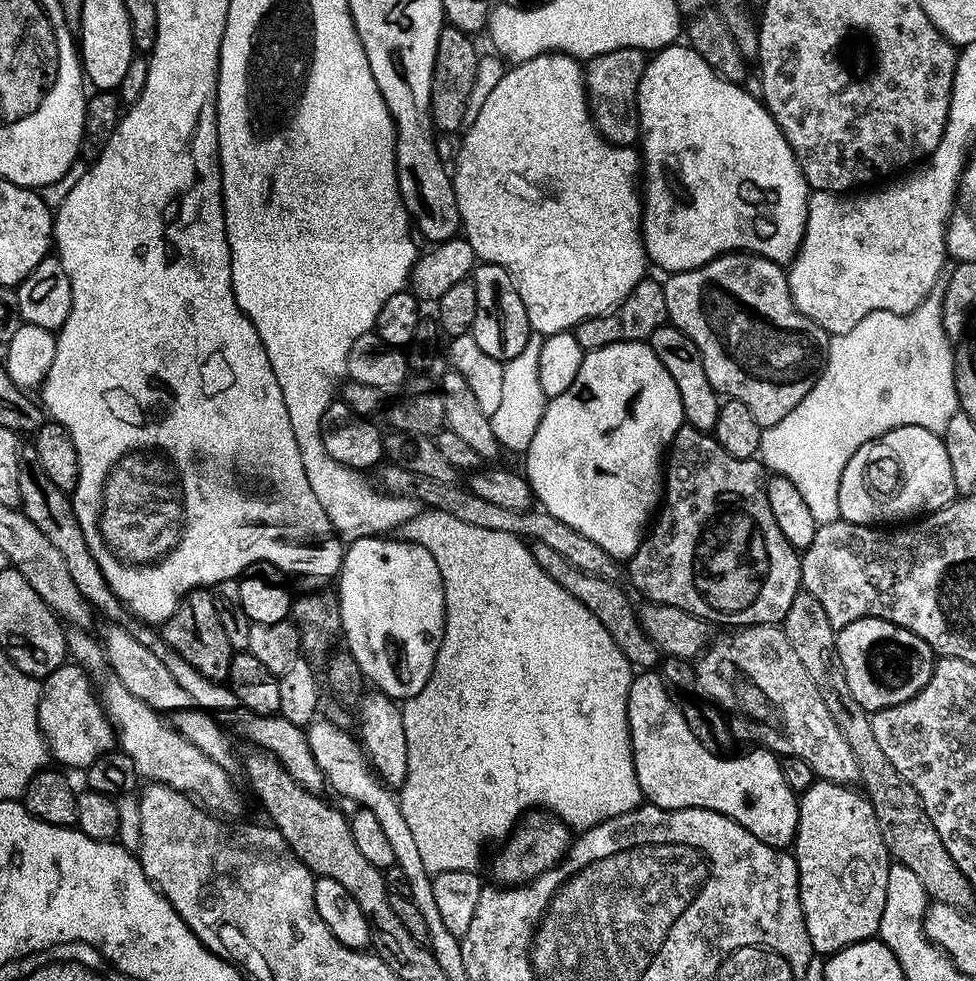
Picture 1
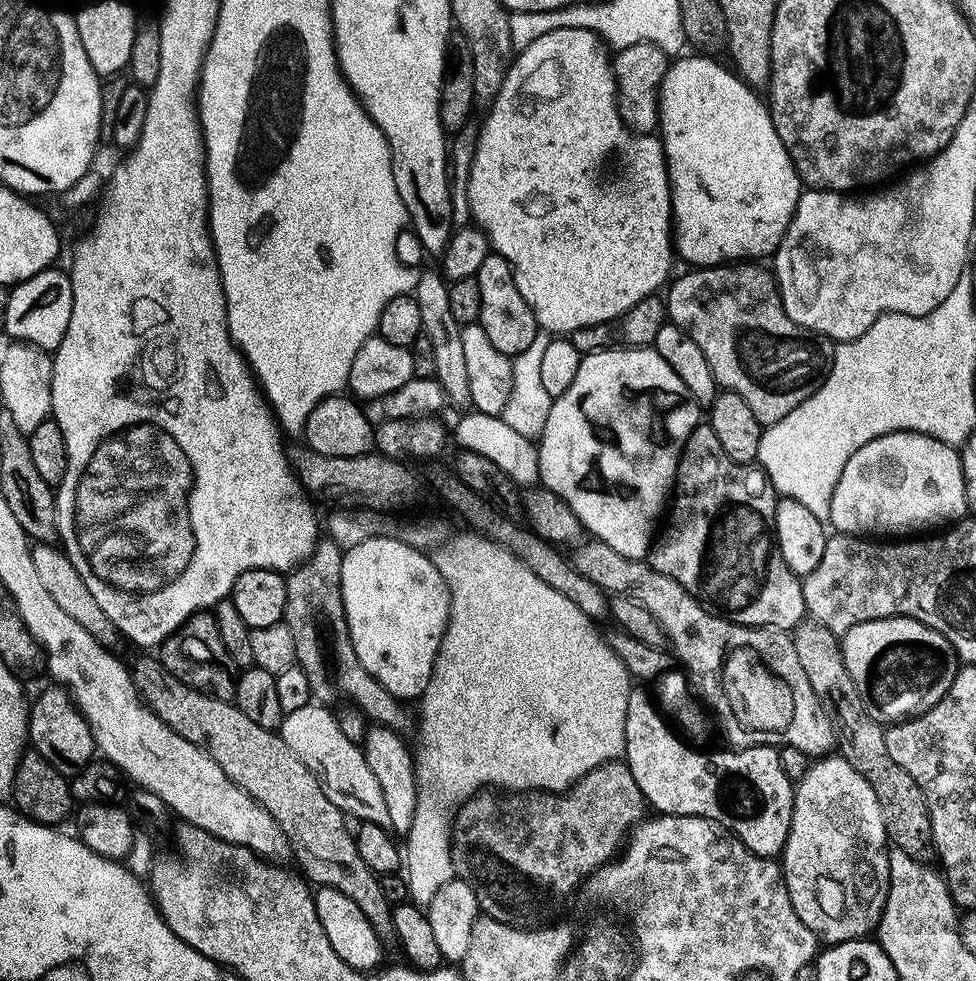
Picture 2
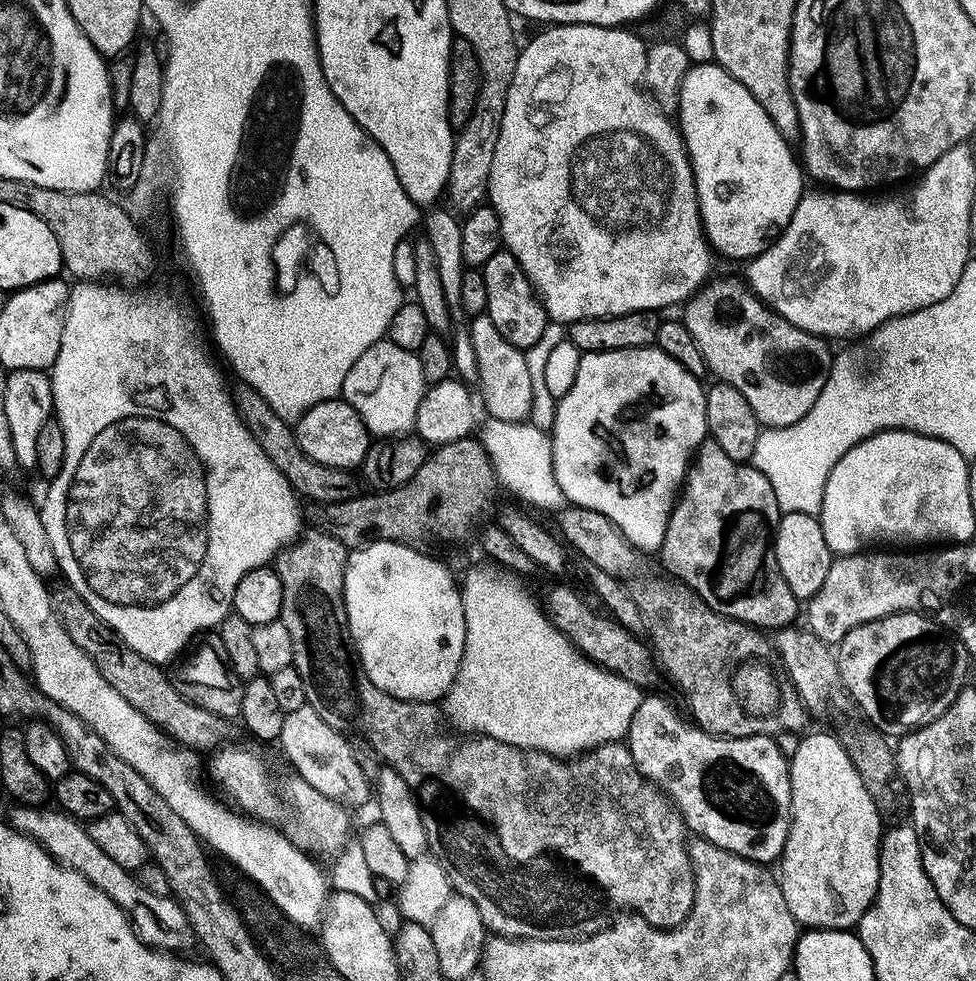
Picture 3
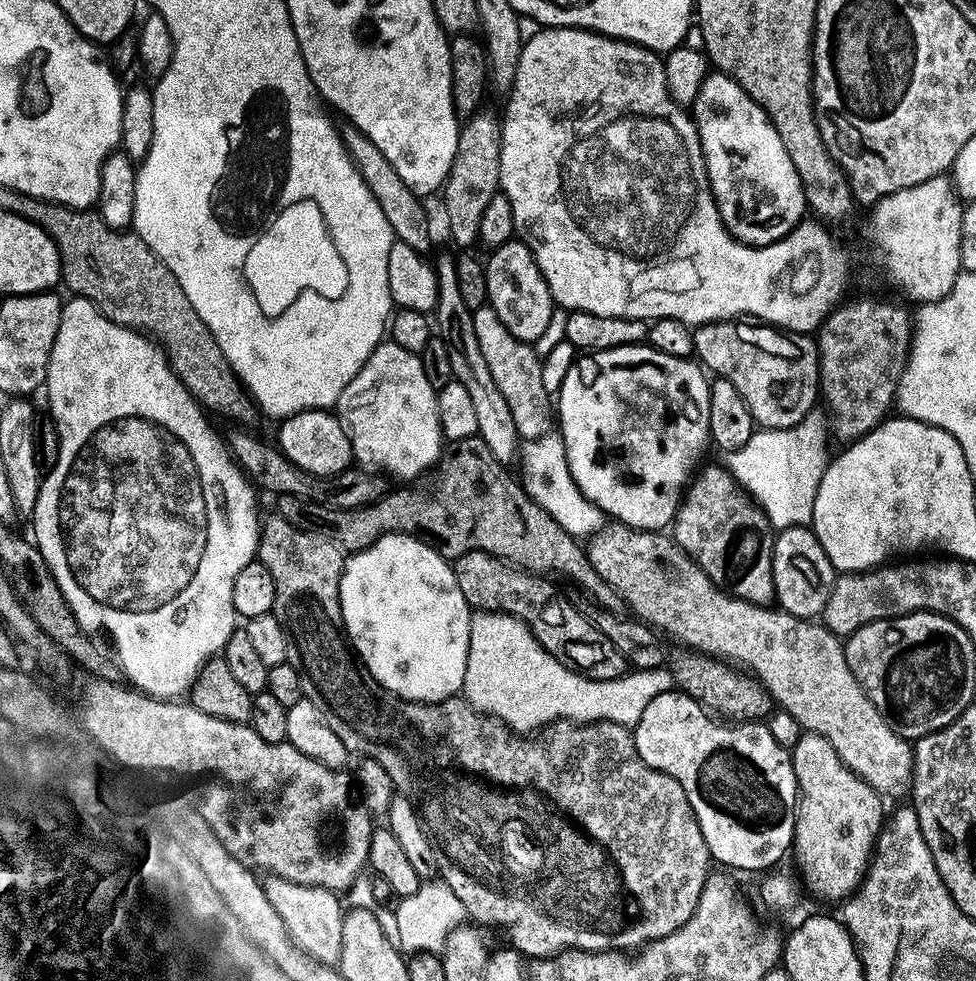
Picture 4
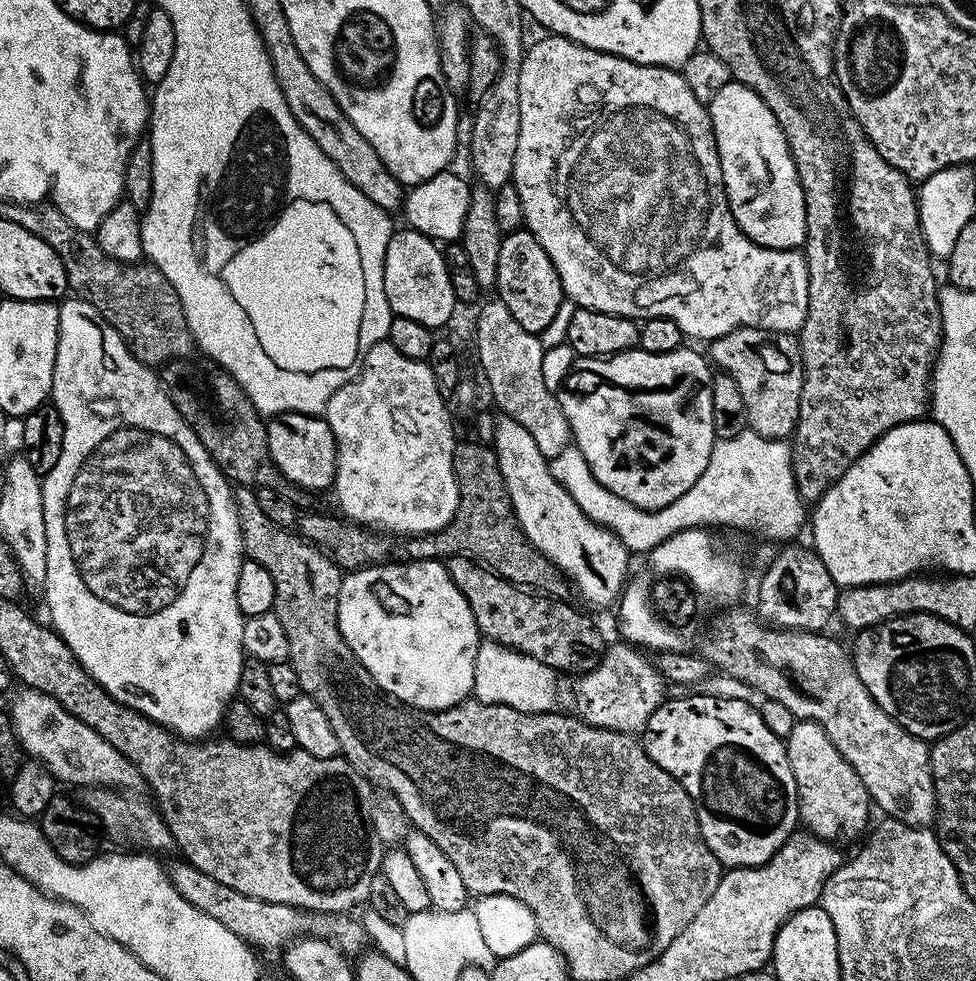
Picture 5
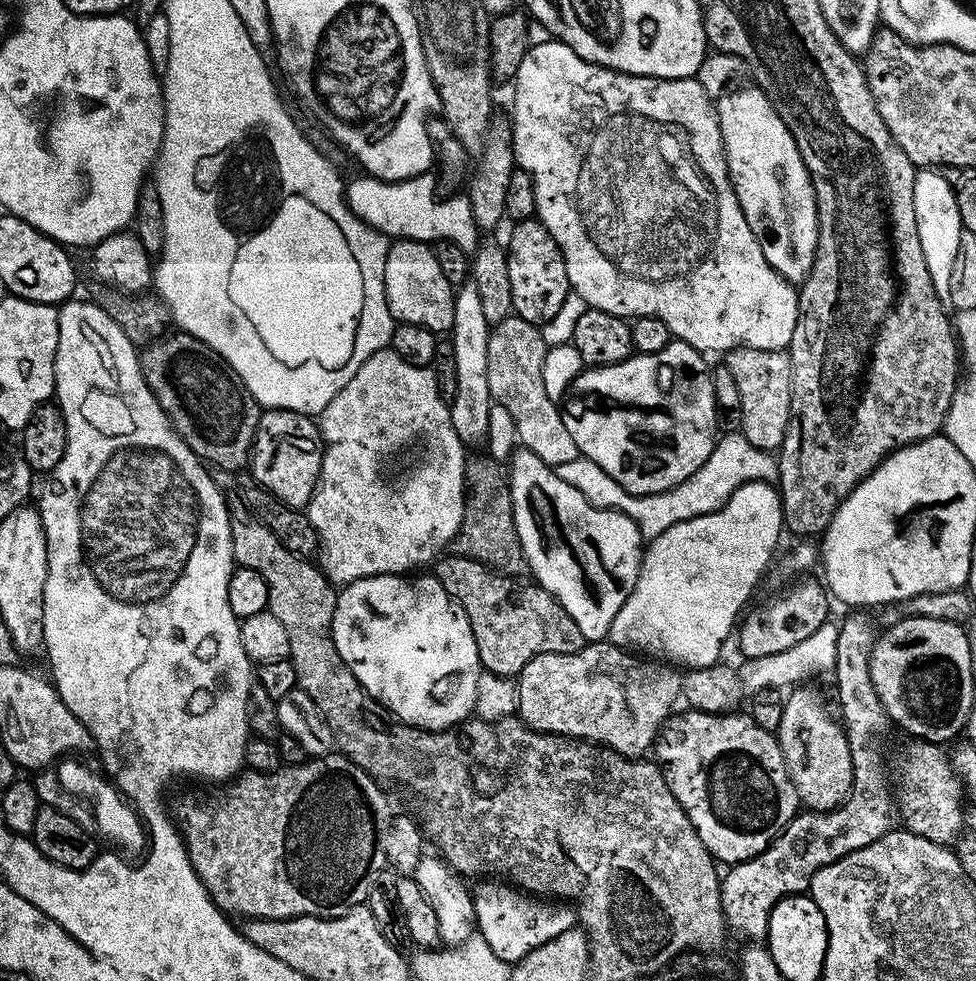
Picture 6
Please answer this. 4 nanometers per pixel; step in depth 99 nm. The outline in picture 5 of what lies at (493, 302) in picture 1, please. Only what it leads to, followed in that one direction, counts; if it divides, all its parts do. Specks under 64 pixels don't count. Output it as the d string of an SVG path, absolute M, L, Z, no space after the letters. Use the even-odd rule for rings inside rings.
M517 234L500 241L500 249L494 258L494 266L490 273L490 288L496 291L495 299L506 310L510 310L510 318L518 325L522 334L538 338L550 326L556 311L562 303L556 279L538 246L527 234Z

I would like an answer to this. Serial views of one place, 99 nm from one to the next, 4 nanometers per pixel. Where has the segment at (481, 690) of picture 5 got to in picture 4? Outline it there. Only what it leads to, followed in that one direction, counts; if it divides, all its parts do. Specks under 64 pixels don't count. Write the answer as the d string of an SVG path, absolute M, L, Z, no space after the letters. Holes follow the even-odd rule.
M476 610L470 622L470 650L466 662L466 678L462 689L468 698L477 696L480 700L492 703L491 711L497 720L507 724L513 732L532 734L537 730L553 724L555 720L570 720L578 724L591 724L597 720L609 720L632 728L638 718L642 718L642 710L658 698L658 694L673 691L674 681L667 667L646 670L639 674L625 674L618 680L591 680L584 673L558 662L544 647L537 642L534 634L516 616L505 612L485 612Z

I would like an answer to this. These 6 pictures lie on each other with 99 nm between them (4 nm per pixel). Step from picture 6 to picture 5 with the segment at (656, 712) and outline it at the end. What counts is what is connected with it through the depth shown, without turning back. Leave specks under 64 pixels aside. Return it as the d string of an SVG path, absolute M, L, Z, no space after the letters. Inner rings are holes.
M622 640L605 647L604 655L596 664L594 670L583 673L579 677L576 692L581 699L579 717L587 724L596 728L614 729L616 732L625 732L628 735L641 733L649 722L650 714L664 703L668 690L667 683L661 673L657 670L655 663L645 656L639 649Z

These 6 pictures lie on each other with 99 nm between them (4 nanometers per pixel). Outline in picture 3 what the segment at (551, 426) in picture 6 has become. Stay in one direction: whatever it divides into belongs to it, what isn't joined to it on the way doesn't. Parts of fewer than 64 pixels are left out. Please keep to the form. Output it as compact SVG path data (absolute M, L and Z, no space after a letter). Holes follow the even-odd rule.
M487 314L471 317L470 331L474 342L474 355L478 357L478 396L482 401L483 411L485 408L491 419L512 423L527 421L532 415L533 398L525 353L506 342L502 334L498 334L498 329L494 327L494 322L490 322Z

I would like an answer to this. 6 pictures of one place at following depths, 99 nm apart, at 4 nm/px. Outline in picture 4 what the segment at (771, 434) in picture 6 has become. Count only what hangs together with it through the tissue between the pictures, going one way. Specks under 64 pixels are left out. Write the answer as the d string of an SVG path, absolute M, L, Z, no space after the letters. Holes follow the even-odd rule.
M733 318L731 320L715 320L712 324L699 325L692 333L692 347L694 349L694 356L697 361L713 377L721 376L726 378L726 382L731 382L738 390L738 394L742 394L742 398L746 402L746 406L750 406L750 414L755 418L757 425L761 429L766 428L792 428L798 422L804 420L806 413L813 411L815 402L818 400L818 393L820 391L820 355L816 349L816 341L808 334L789 334L771 324L763 322L741 322L739 319Z

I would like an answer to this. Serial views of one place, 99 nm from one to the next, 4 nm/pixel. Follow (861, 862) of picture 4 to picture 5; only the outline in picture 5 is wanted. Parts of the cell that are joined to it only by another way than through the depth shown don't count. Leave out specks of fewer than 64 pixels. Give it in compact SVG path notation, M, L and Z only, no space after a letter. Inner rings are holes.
M796 720L793 725L786 735L786 747L790 770L796 783L796 795L800 797L800 820L803 827L819 840L829 842L852 840L860 835L863 837L869 827L870 797L866 786L862 786L858 774L854 774L850 762L838 754L838 746L830 742L822 726L813 720Z

